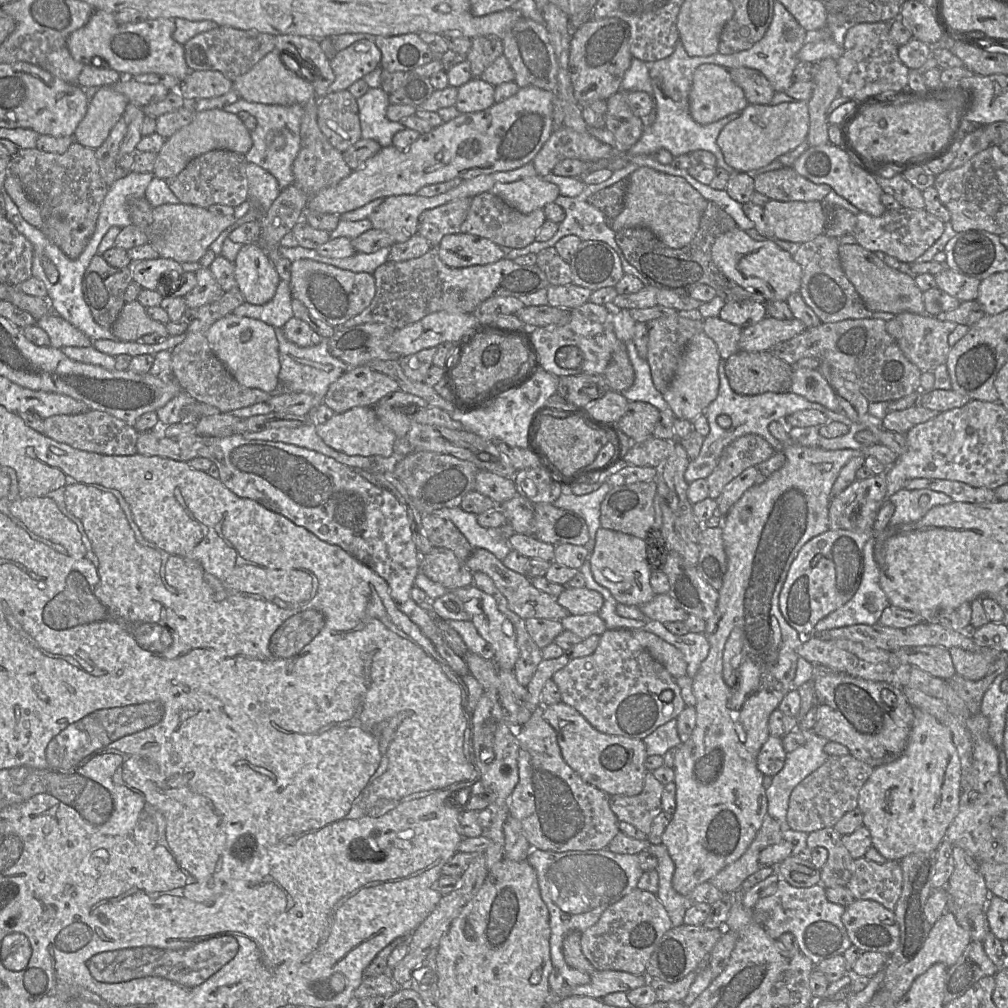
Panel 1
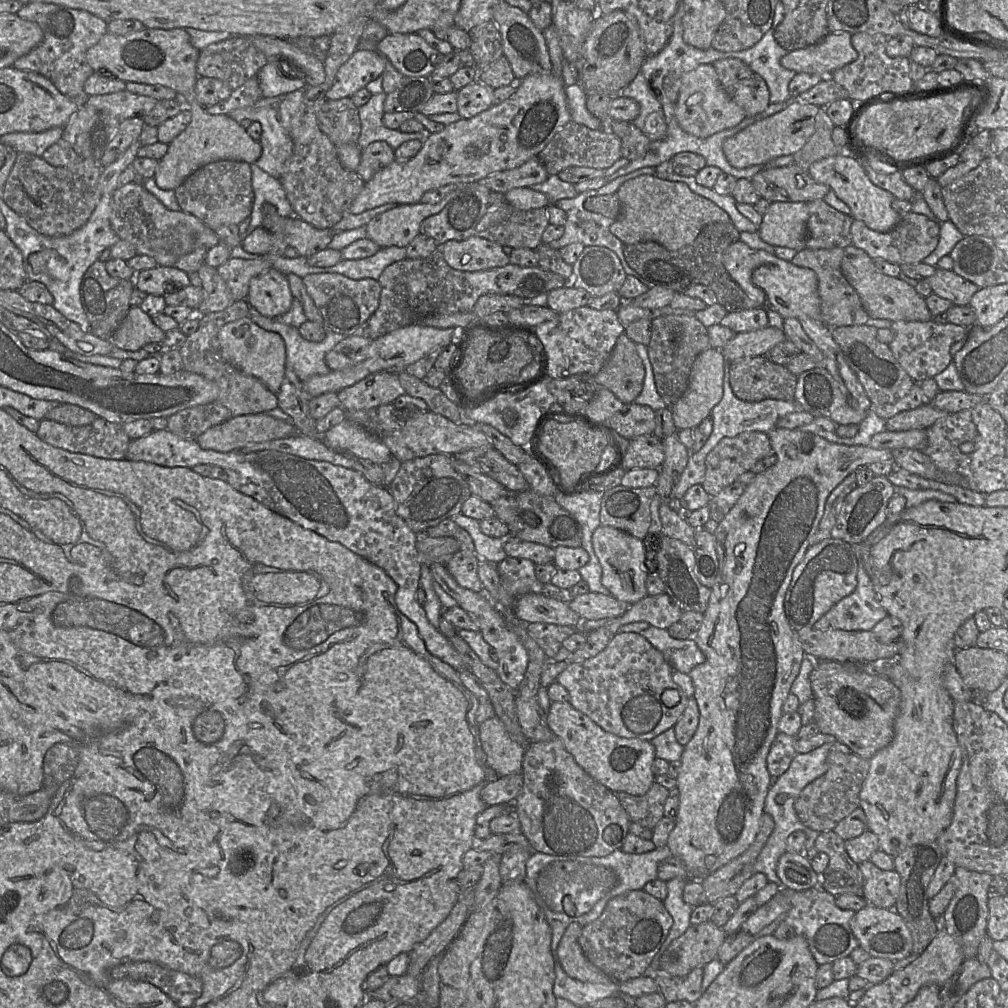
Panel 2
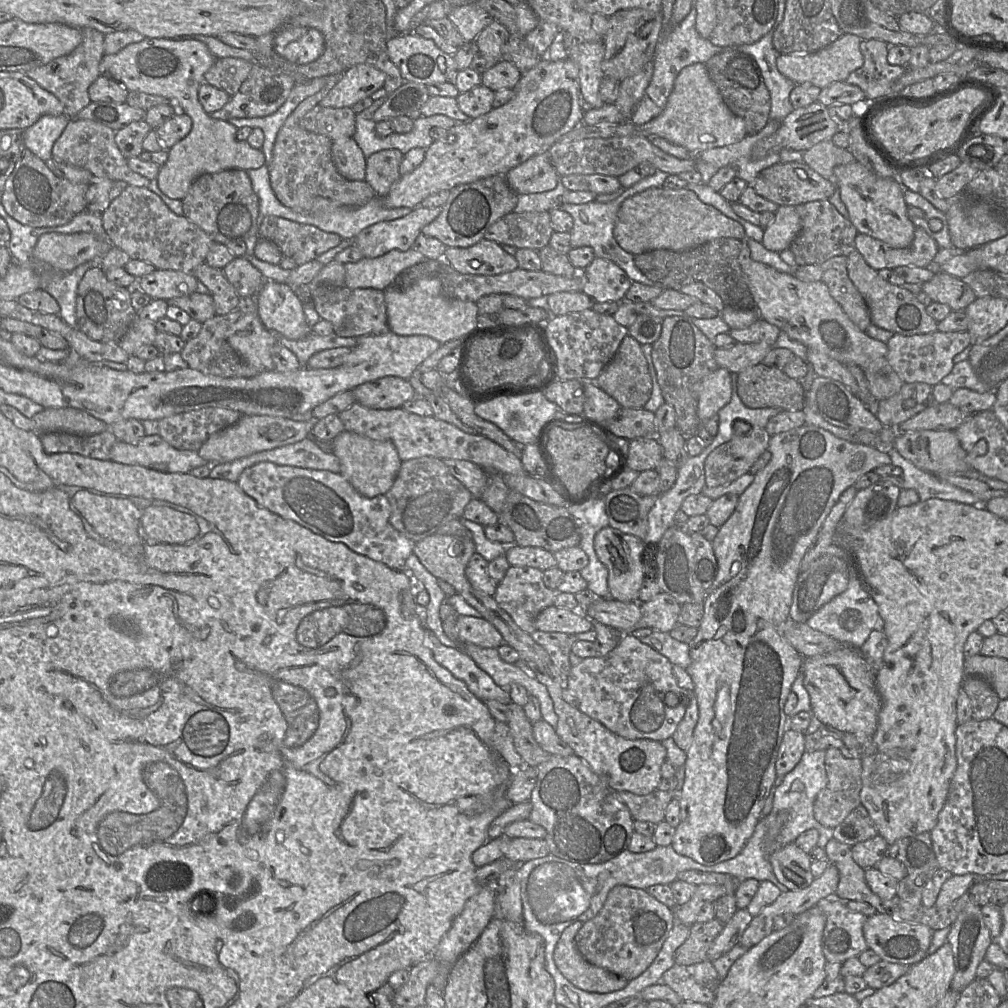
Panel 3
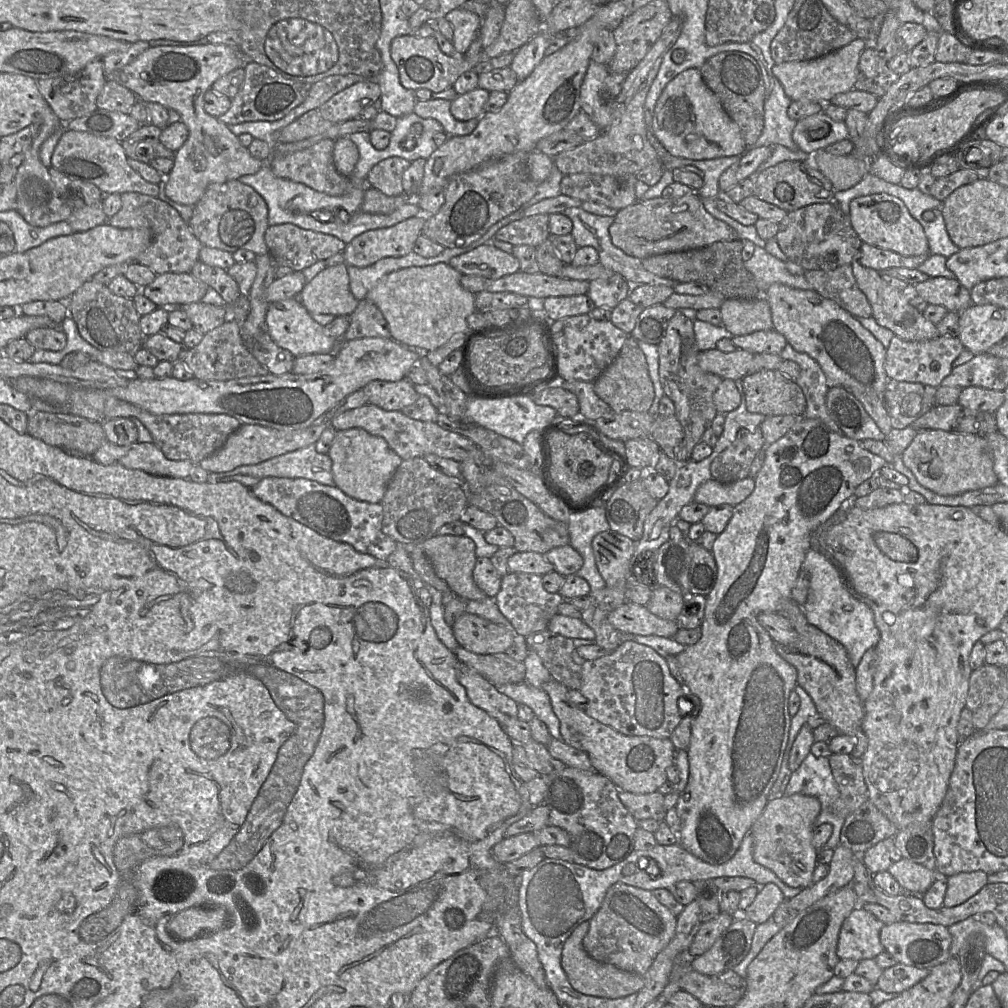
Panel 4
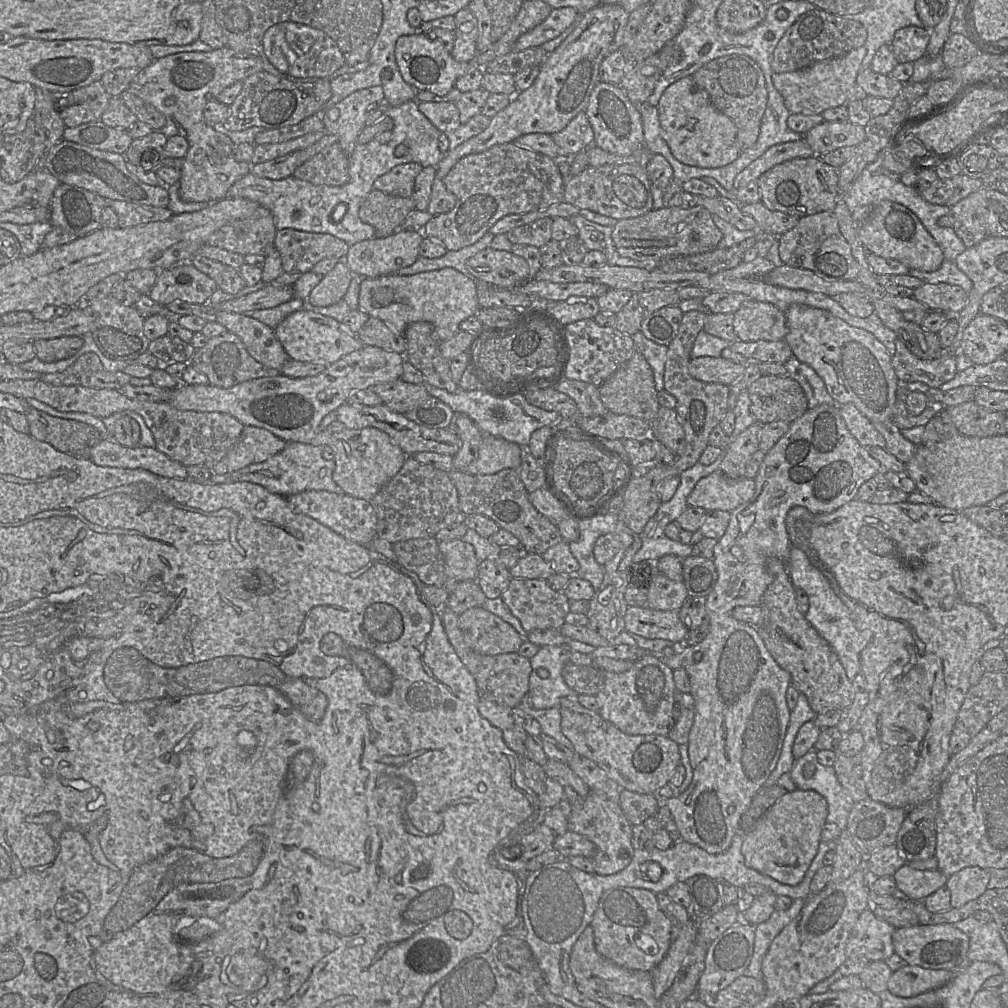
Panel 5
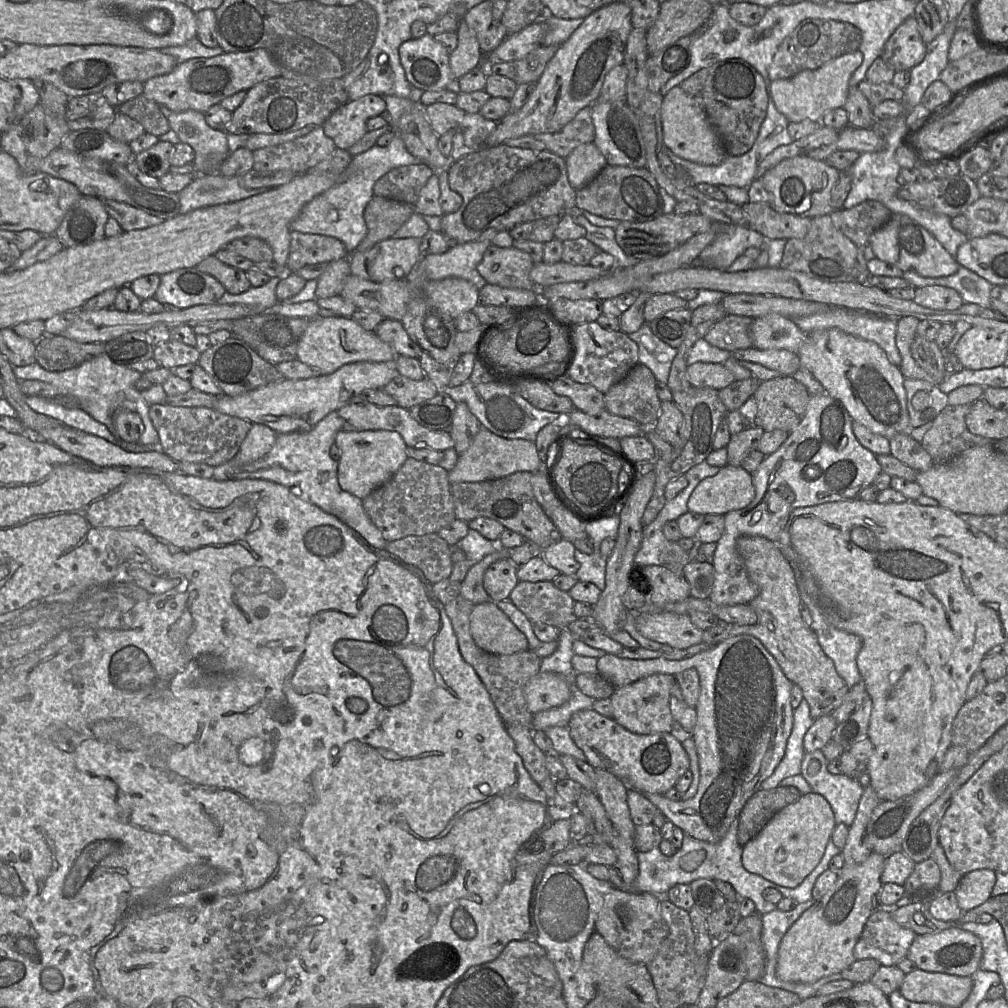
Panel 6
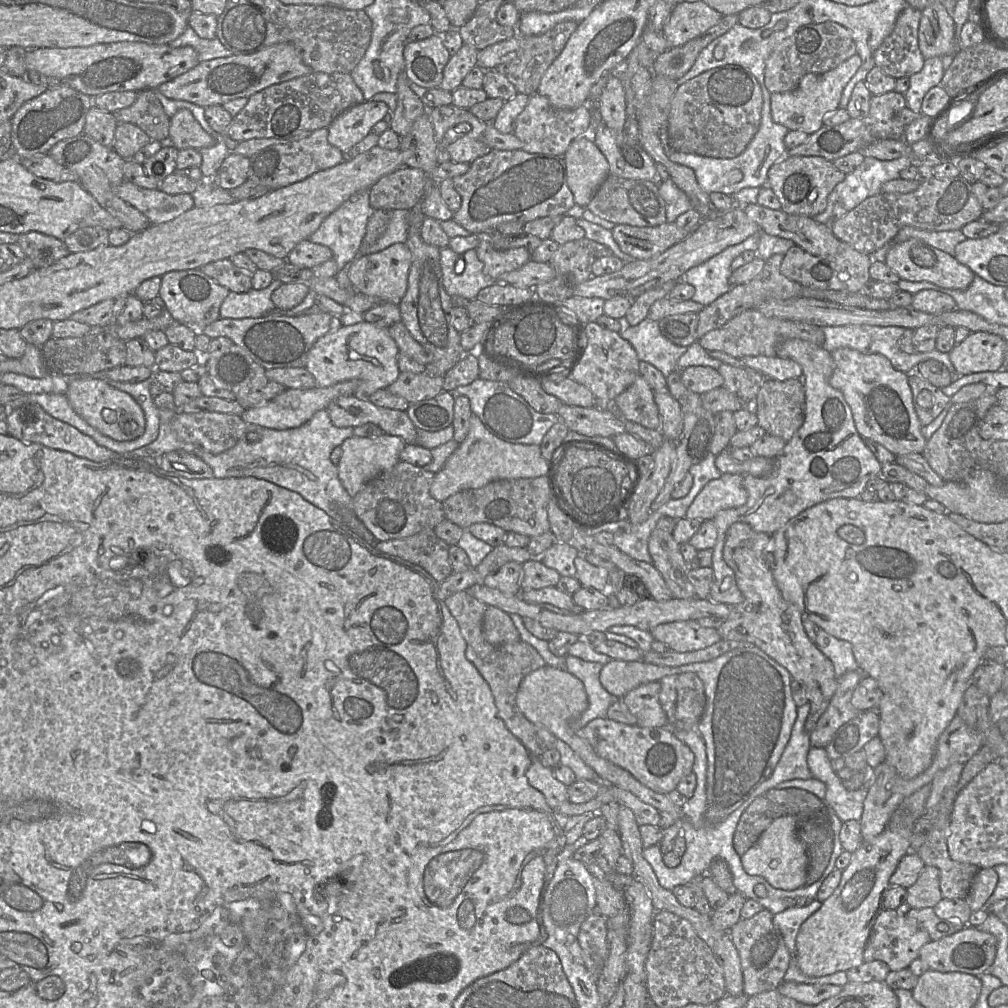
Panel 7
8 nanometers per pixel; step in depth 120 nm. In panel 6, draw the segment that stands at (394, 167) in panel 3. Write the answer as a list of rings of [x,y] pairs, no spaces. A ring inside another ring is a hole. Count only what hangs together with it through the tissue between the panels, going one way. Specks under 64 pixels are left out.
[[[425,163],[400,166],[390,170],[373,187],[375,196],[414,205],[434,170]]]

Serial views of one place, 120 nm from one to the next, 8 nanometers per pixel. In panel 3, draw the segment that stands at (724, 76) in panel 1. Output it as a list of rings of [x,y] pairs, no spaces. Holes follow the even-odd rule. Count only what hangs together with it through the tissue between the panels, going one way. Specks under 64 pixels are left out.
[[[695,63],[683,68],[677,75],[666,106],[656,118],[637,126],[631,120],[620,123],[601,122],[596,125],[580,123],[558,141],[570,142],[587,138],[607,138],[613,136],[657,135],[669,142],[682,146],[692,153],[723,147],[741,141],[746,135],[746,125],[742,117],[733,114],[711,80],[705,64]]]

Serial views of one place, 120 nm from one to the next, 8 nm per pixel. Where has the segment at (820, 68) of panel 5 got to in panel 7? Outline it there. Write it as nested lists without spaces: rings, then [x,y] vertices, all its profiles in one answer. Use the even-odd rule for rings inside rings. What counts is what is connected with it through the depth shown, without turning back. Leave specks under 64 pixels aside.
[[[856,53],[836,68],[823,73],[809,73],[802,77],[798,87],[789,92],[771,93],[771,115],[775,123],[790,130],[799,130],[809,135],[823,126],[823,120],[839,109],[842,92],[861,66],[861,58]]]

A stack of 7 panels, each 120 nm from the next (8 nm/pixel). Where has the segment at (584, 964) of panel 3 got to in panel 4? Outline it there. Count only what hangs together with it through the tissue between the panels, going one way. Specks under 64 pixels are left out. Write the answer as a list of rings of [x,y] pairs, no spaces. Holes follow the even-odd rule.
[[[589,921],[582,922],[567,938],[562,949],[561,966],[571,986],[582,994],[608,999],[637,994],[643,988],[643,976],[598,962],[587,954],[583,947],[583,938],[587,934],[589,926]]]

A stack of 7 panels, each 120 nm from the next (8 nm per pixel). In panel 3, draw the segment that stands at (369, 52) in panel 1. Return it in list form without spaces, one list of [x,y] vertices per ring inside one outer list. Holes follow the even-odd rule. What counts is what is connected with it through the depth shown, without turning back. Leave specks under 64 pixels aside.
[[[358,64],[342,74],[319,104],[331,108],[352,107],[358,101],[379,92],[384,83],[384,72],[368,64]]]

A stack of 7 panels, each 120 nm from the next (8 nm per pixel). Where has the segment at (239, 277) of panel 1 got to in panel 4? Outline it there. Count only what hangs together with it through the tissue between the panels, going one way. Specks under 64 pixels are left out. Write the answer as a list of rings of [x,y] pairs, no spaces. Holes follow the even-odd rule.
[[[298,298],[270,303],[266,314],[265,329],[278,346],[290,351],[295,358],[310,354],[330,354],[337,349],[338,340],[325,333],[324,327],[313,319]]]

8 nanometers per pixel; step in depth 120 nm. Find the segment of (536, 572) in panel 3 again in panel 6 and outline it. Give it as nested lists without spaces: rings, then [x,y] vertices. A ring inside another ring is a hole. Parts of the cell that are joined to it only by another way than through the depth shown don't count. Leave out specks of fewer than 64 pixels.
[[[519,581],[508,600],[532,624],[542,623],[565,629],[576,618],[573,614],[575,601],[568,592],[556,588],[551,581]]]

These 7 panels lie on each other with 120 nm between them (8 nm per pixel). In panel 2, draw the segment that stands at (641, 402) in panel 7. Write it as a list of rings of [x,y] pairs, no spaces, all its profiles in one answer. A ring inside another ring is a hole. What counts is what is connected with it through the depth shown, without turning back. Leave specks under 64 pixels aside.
[[[621,334],[601,370],[594,376],[601,388],[611,391],[623,404],[633,403],[641,393],[645,368],[635,343]]]

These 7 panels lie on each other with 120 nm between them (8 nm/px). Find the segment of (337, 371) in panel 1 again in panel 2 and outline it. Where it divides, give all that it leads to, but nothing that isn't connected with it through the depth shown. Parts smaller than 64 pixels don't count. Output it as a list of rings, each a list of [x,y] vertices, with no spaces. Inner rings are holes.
[[[251,306],[248,316],[259,327],[281,336],[286,349],[286,367],[291,367],[301,382],[314,375],[330,373],[325,356],[347,337],[346,333],[327,332],[323,341],[311,342],[301,336],[298,328],[262,316]]]

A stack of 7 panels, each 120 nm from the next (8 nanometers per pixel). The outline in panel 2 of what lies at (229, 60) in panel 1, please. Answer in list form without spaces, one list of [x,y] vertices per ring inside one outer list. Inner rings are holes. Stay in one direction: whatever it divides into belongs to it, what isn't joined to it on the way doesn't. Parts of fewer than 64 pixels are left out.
[[[231,35],[199,51],[196,71],[199,77],[219,79],[234,90],[257,76],[266,63],[265,55],[247,37]]]

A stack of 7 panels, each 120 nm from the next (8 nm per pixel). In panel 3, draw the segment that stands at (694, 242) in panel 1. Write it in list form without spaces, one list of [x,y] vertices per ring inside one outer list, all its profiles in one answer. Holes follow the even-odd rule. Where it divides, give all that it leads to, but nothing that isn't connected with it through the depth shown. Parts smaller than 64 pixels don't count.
[[[719,238],[687,251],[655,249],[634,255],[635,266],[650,280],[662,284],[662,288],[680,290],[683,286],[701,282],[714,290],[725,306],[735,309],[755,309],[748,278],[743,272],[738,256],[742,240]]]

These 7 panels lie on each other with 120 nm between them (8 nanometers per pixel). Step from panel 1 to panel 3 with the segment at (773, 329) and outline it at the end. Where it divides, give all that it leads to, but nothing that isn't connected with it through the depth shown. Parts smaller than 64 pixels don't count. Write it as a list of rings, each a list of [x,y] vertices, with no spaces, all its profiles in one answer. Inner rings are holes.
[[[765,342],[738,343],[730,347],[716,348],[714,359],[718,367],[738,374],[744,369],[762,362],[772,346]]]

